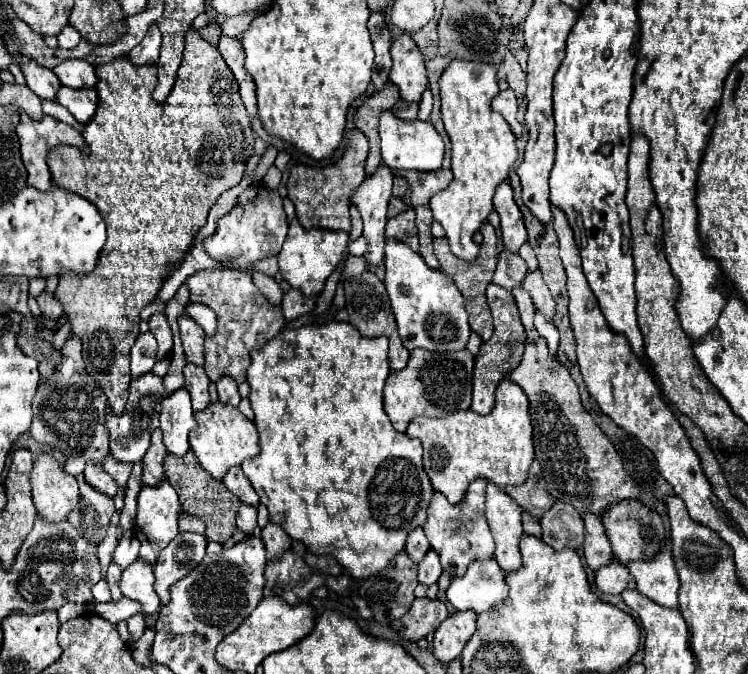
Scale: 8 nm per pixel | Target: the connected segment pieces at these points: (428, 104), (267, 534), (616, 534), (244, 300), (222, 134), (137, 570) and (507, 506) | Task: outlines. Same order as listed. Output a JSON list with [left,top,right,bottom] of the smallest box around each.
[[418,89,432,121],[262,521,292,559],[602,501,664,565],[186,269,286,383],[48,27,254,415],[120,559,160,613],[486,481,522,571]]

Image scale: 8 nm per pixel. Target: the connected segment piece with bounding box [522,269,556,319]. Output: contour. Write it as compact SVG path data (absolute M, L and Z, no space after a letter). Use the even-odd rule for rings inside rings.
M540 269L528 271L528 275L526 275L524 281L522 281L522 287L530 293L530 297L532 297L532 301L534 301L534 307L536 307L538 311L542 311L548 319L552 319L552 317L554 317L556 303L554 303L552 295L550 295L550 291L548 291L544 279L542 279Z

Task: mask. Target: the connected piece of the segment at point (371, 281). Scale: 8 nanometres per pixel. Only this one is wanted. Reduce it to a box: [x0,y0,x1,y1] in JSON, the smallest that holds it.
[344,271,408,371]

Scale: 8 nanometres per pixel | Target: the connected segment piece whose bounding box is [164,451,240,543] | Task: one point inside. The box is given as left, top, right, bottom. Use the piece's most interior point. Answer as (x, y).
(200, 494)

